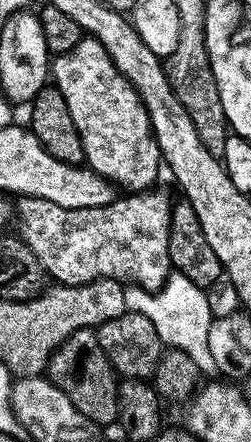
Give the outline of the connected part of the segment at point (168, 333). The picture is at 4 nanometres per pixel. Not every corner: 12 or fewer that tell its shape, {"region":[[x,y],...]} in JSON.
{"region":[[173,272],[155,293],[126,287],[126,311],[150,318],[164,345],[217,372],[215,319],[200,285]]}

